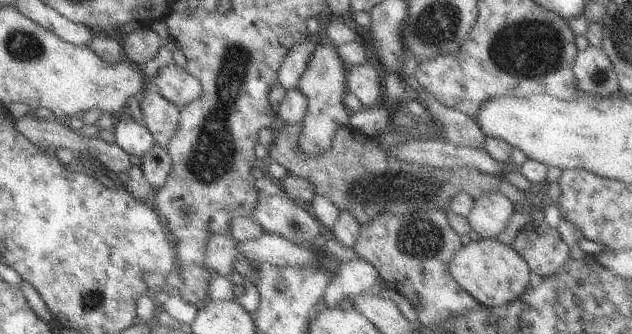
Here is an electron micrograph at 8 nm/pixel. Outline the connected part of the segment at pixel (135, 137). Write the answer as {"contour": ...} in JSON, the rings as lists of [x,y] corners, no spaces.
{"contour":[[[124,114],[117,117],[115,122],[114,142],[129,156],[142,158],[155,147],[154,137],[144,123]]]}

